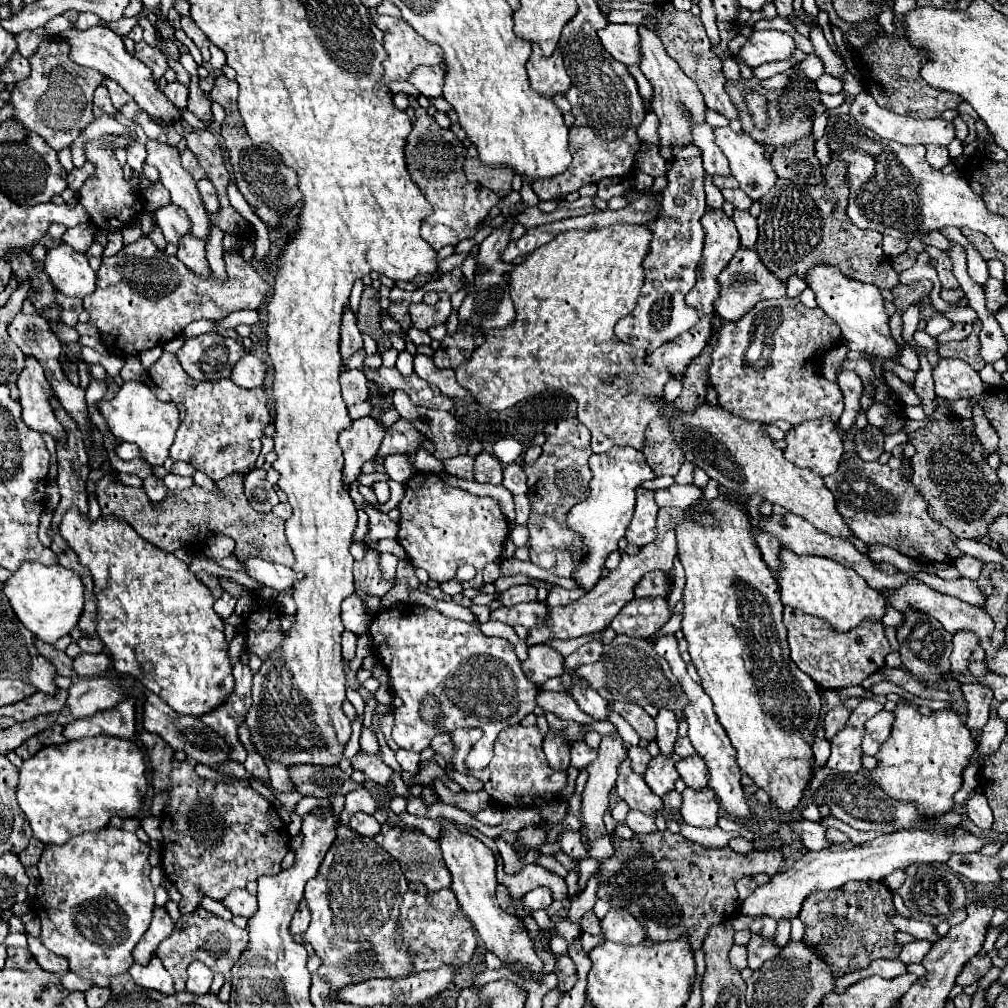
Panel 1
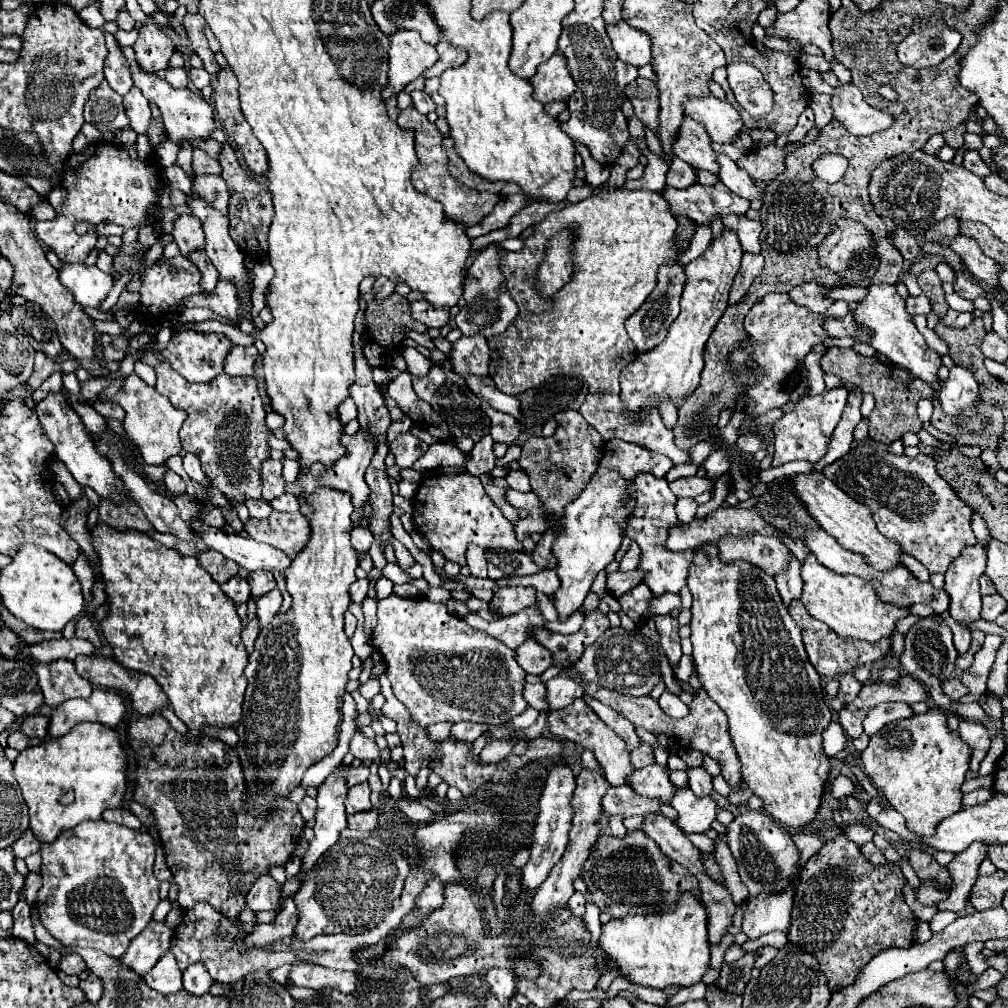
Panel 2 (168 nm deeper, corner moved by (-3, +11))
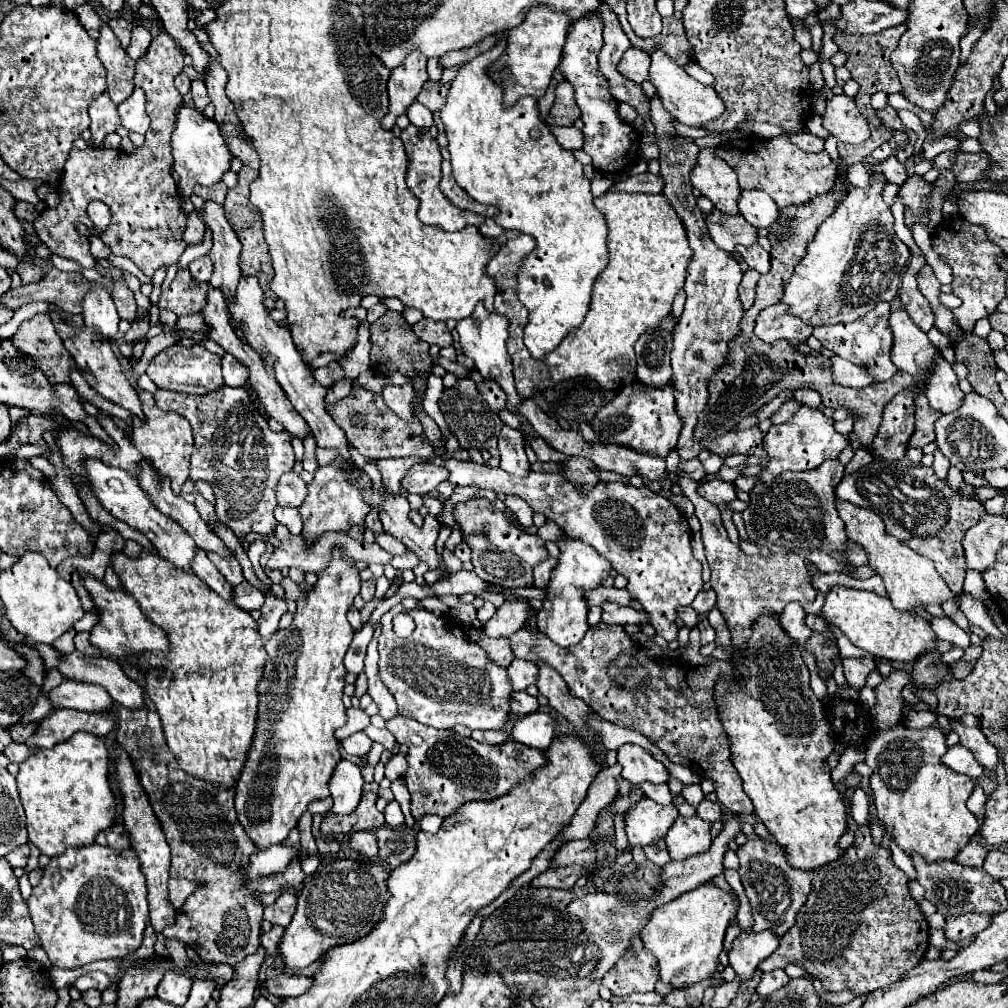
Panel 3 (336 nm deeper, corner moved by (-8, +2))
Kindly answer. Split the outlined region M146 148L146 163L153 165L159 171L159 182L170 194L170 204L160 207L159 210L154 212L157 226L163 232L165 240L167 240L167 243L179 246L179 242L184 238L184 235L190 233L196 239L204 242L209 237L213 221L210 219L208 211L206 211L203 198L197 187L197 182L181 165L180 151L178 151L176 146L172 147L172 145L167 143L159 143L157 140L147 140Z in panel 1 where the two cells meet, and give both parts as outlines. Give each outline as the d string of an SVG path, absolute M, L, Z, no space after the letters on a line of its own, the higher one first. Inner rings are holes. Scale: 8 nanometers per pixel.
M147 140L146 148L147 155L145 161L159 171L159 182L161 182L164 189L170 194L170 204L180 207L180 209L183 209L187 213L192 224L190 235L194 235L196 239L204 242L209 237L209 231L211 231L213 221L210 219L208 211L206 211L203 198L197 187L197 182L195 182L191 174L181 165L180 151L178 151L176 146L172 147L172 145L167 143L159 143L157 140Z
M167 204L167 206L160 207L154 212L154 217L167 243L179 246L184 235L191 232L191 220L187 213L176 205Z

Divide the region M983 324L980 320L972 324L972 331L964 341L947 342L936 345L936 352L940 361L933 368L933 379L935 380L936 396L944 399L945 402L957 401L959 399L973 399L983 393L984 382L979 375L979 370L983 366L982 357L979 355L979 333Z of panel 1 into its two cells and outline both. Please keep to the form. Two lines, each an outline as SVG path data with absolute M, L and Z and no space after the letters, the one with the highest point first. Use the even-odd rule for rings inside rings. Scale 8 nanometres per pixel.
M980 320L972 324L972 331L964 341L947 342L936 345L936 352L941 359L960 359L971 366L975 371L979 371L982 366L982 357L979 355L979 333L983 324Z
M940 359L932 372L936 396L945 402L970 400L983 393L984 382L979 372L960 359Z

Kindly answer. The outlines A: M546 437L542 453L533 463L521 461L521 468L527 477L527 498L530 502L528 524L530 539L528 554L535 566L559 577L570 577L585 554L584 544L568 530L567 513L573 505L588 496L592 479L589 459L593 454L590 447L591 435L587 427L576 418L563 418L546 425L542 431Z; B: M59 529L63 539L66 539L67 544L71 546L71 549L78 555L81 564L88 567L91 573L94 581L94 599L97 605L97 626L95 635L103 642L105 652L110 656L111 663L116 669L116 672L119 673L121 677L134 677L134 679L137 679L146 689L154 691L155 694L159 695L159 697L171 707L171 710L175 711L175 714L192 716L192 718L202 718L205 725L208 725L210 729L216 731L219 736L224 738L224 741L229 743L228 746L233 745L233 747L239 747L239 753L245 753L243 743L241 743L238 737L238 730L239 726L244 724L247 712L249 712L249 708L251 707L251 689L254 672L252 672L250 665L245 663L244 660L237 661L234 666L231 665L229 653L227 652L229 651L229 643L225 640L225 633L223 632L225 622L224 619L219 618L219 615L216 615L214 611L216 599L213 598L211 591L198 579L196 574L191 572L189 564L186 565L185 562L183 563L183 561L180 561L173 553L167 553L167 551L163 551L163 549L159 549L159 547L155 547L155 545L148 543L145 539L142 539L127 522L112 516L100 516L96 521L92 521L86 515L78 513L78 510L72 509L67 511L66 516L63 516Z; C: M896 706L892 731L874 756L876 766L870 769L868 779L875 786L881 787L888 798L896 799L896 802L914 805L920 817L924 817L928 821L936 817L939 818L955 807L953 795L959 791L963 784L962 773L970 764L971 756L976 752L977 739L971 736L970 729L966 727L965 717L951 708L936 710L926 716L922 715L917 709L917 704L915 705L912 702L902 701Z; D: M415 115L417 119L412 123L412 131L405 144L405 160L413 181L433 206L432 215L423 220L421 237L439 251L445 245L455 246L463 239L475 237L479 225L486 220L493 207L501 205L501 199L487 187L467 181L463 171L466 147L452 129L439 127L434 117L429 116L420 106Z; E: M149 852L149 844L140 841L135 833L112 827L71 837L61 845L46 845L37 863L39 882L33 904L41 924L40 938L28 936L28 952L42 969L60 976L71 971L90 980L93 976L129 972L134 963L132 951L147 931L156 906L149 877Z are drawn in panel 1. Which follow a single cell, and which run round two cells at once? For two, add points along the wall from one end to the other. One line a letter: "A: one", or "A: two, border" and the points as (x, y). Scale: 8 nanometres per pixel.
A: one
B: two, border (232, 666), (231, 674), (234, 679), (232, 691), (222, 703), (202, 717)
C: one
D: one
E: two, border (40, 938), (39, 940), (49, 950), (62, 956), (68, 962), (70, 970)

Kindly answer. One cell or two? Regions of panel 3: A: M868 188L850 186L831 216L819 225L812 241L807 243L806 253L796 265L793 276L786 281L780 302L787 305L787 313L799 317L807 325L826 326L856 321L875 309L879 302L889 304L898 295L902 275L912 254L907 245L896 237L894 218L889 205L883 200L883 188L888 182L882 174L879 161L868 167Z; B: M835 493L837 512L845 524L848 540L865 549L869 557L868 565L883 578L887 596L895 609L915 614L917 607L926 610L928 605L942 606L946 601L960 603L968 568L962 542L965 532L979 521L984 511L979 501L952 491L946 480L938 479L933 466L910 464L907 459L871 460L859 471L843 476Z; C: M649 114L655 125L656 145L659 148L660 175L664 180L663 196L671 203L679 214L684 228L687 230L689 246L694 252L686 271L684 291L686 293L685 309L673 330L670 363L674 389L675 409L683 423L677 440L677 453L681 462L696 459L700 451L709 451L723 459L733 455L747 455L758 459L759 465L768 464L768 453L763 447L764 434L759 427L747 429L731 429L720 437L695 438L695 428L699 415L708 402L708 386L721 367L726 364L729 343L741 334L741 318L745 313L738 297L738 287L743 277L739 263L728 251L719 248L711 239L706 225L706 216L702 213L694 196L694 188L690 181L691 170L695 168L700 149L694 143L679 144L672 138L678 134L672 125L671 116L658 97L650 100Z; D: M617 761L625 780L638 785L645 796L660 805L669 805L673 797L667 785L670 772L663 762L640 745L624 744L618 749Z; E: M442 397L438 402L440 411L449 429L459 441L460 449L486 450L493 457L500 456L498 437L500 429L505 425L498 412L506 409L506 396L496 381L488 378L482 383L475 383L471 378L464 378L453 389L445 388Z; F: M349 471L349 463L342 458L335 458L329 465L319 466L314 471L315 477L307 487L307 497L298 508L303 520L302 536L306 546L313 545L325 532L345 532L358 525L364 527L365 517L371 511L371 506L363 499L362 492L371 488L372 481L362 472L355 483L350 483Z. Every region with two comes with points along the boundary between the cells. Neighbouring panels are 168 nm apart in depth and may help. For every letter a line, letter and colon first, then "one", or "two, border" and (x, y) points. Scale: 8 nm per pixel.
A: one
B: two, border (836, 498), (869, 508), (890, 534), (926, 556), (948, 588), (959, 595)
C: one
D: two, border (666, 784), (643, 781), (638, 785)
E: two, border (478, 383), (478, 391), (484, 400), (497, 412)
F: one

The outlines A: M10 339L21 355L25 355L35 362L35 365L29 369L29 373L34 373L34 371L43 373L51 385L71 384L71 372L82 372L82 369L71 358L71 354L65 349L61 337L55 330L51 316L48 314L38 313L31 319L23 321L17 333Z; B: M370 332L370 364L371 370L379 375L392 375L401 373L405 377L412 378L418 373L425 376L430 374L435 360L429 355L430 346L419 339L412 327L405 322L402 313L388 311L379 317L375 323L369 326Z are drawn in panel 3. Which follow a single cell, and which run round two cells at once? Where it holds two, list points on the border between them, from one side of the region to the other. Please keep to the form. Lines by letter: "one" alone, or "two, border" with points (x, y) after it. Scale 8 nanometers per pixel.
A: one
B: one

